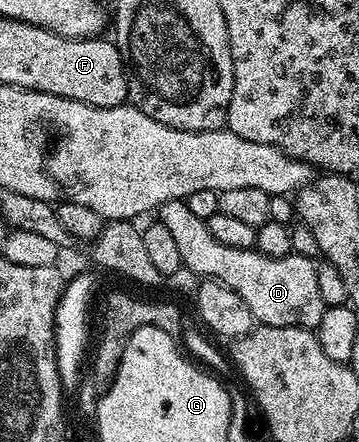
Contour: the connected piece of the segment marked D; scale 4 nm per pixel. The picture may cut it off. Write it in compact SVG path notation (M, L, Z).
M182 199L162 203L157 215L174 238L181 252L183 267L198 277L216 279L221 285L233 289L233 293L249 305L249 313L253 313L256 324L264 327L318 328L325 308L317 289L317 273L312 260L298 253L265 257L254 249L229 249L229 245L221 245L221 241L213 237L206 219L193 217L189 205Z

